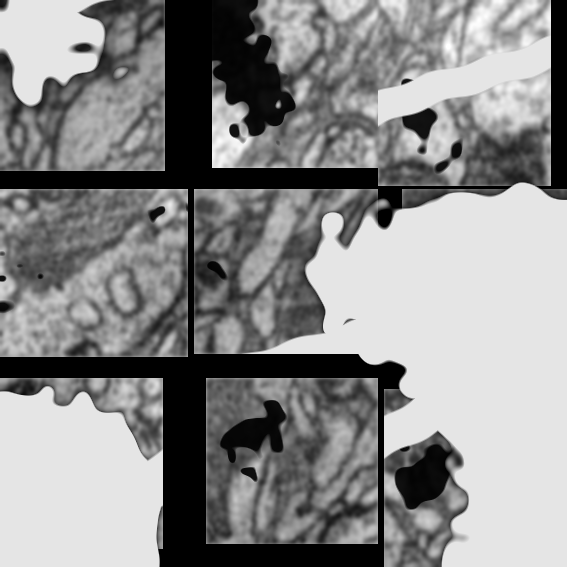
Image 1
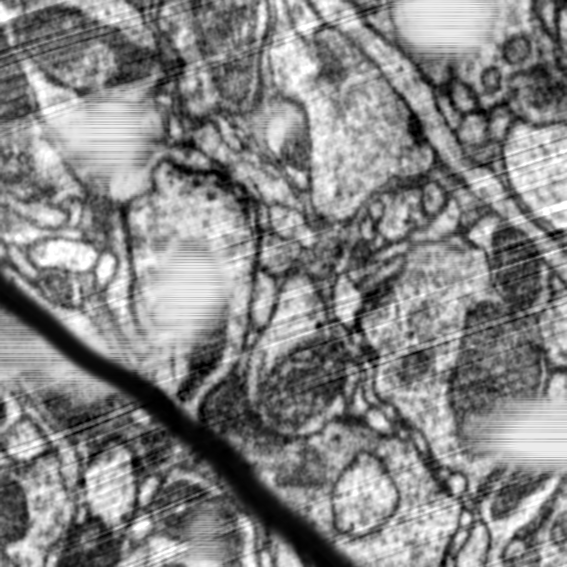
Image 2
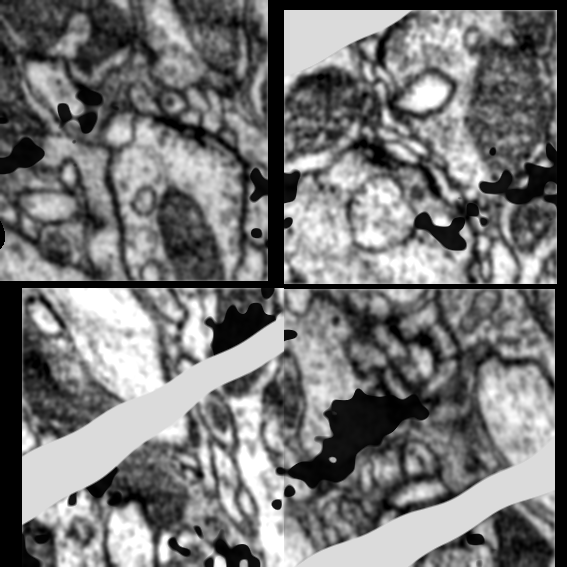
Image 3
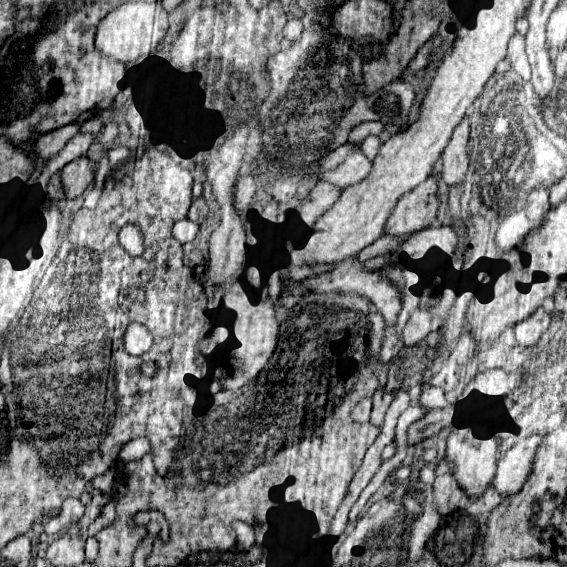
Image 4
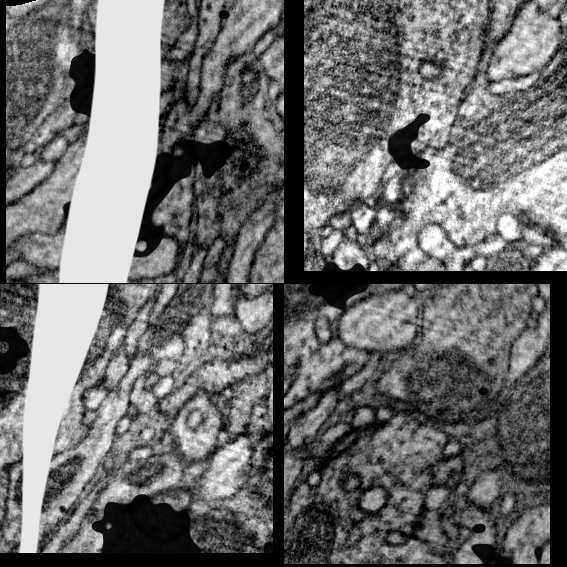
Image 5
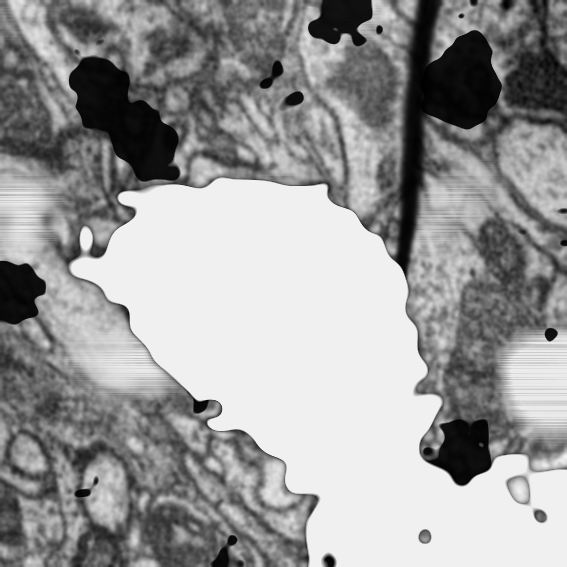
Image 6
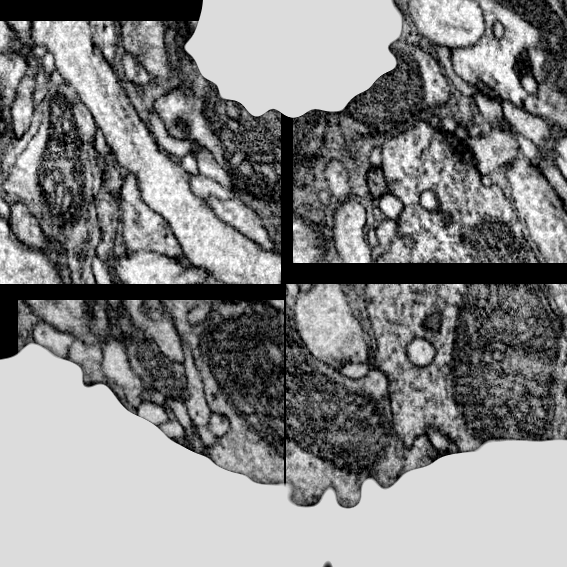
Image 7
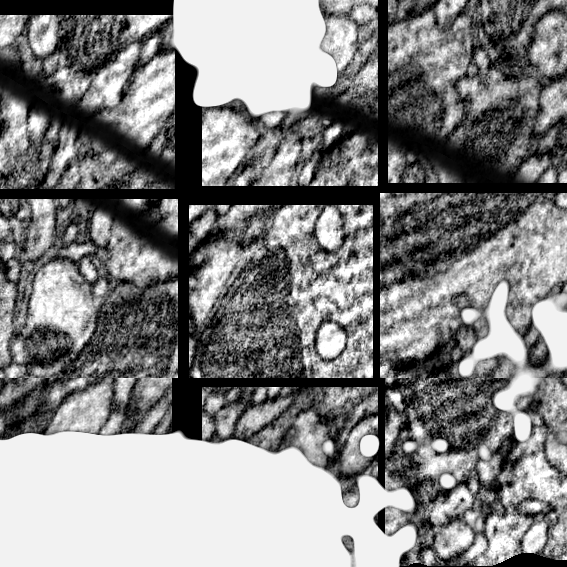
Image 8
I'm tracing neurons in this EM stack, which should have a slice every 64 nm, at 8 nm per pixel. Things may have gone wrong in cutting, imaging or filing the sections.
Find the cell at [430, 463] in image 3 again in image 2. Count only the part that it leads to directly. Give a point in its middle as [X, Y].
[434, 197]

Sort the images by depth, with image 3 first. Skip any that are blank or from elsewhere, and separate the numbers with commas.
3, 2, 6, 1, 8, 4, 7, 5

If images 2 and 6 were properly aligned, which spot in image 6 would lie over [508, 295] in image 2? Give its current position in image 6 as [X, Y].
[505, 282]

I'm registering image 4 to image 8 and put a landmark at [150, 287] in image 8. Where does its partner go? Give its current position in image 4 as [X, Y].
[334, 308]

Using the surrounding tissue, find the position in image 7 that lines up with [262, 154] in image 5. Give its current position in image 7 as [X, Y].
[48, 173]

